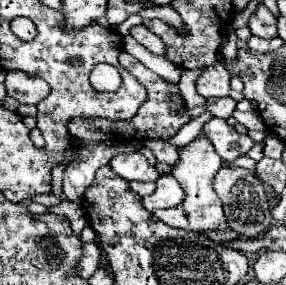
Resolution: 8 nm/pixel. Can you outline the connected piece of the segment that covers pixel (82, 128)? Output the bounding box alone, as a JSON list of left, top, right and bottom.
[68,53,192,143]

